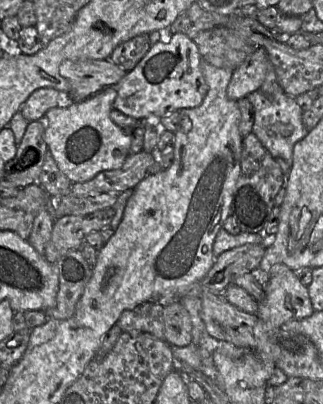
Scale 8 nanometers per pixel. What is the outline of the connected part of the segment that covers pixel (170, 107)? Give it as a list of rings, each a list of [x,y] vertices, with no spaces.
[[[173,33],[170,42],[155,43],[142,60],[115,85],[117,96],[113,108],[137,120],[157,120],[169,112],[195,108],[202,104],[208,87],[201,69],[202,57],[196,43],[186,34]]]

